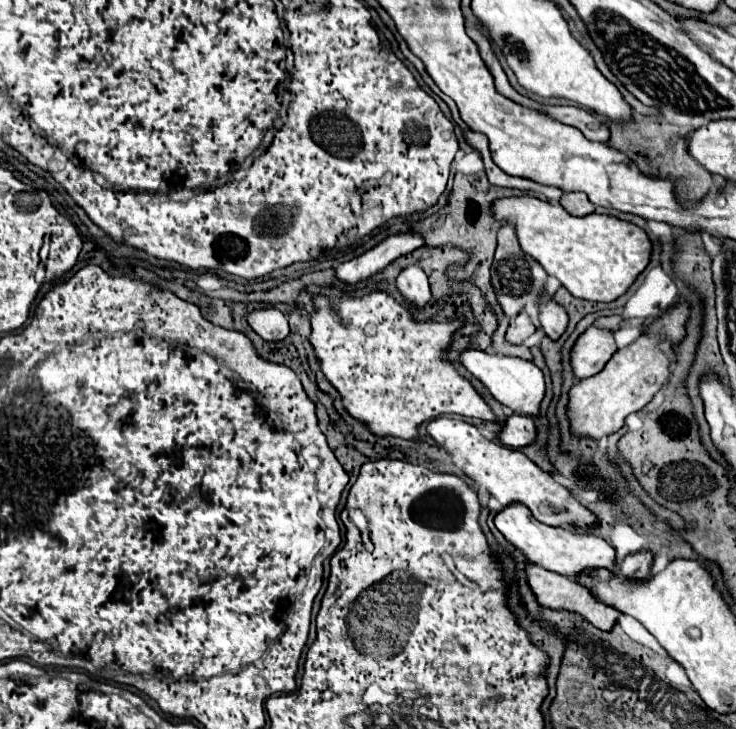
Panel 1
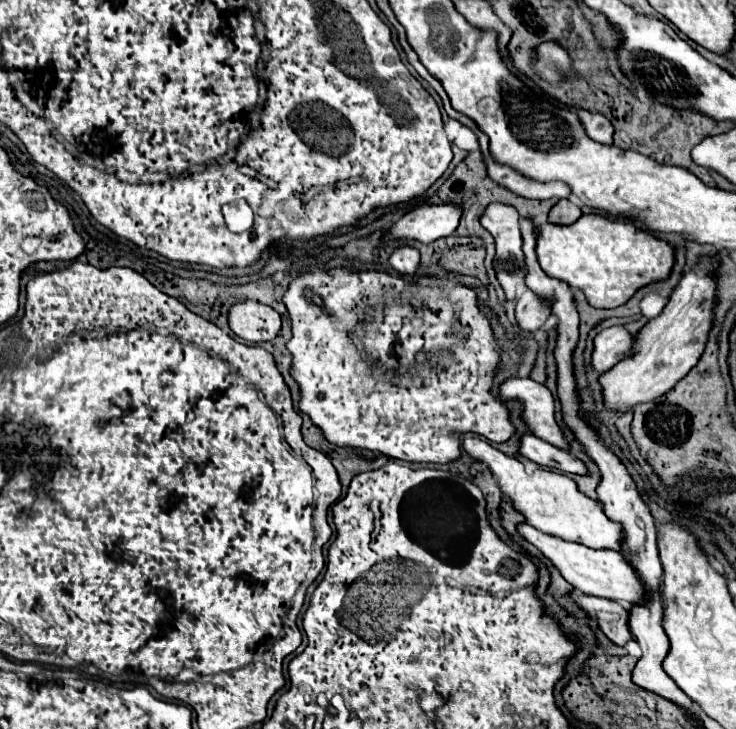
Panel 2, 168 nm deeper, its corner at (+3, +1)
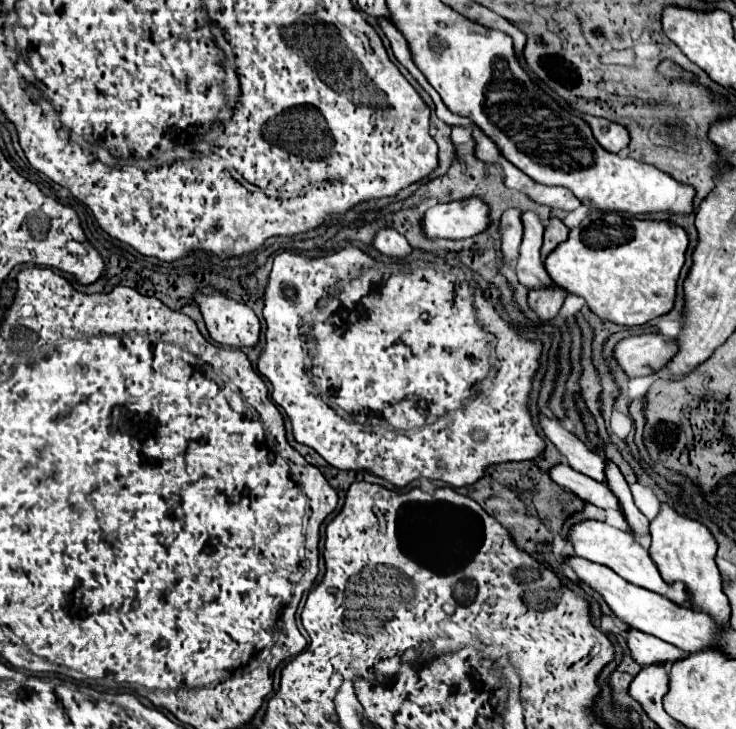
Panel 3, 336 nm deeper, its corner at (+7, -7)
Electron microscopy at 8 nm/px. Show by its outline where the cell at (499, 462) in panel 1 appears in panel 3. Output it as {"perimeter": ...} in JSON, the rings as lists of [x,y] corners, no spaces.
{"perimeter":[[[584,519],[584,521],[578,521],[570,527],[568,531],[568,541],[572,543],[574,547],[574,553],[578,557],[584,557],[588,561],[594,561],[594,563],[602,563],[602,565],[608,565],[610,569],[614,569],[620,577],[624,577],[626,581],[638,585],[638,587],[644,587],[648,591],[654,591],[654,593],[660,593],[660,595],[666,595],[670,601],[678,603],[678,605],[688,605],[688,595],[684,595],[684,585],[682,583],[674,583],[674,585],[668,585],[656,565],[652,563],[648,551],[636,543],[634,535],[632,533],[626,533],[626,531],[620,531],[604,521],[596,521],[596,519]]]}

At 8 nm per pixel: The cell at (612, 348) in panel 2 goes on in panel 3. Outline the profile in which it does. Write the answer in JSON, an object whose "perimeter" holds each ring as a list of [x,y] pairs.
{"perimeter":[[[664,335],[626,337],[614,347],[614,361],[628,377],[644,377],[660,371],[676,353],[676,345]]]}

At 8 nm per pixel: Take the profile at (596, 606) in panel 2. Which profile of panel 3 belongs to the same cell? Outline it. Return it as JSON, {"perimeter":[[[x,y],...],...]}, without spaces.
{"perimeter":[[[636,629],[626,631],[626,645],[632,653],[632,659],[638,661],[640,665],[664,663],[664,661],[672,663],[672,661],[686,657],[686,653],[680,651],[678,647],[672,647],[670,643],[664,643],[662,639],[656,639],[652,635],[636,631]]]}

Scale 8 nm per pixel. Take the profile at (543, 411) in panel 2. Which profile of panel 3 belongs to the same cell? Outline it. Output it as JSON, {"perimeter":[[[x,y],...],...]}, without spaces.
{"perimeter":[[[538,413],[538,423],[544,435],[556,445],[556,449],[568,461],[570,467],[596,481],[604,481],[604,459],[592,449],[588,449],[576,435],[572,435],[562,425],[562,419],[546,417],[544,413]]]}

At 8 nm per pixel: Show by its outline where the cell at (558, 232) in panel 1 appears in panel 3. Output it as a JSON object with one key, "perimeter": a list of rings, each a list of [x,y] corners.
{"perimeter":[[[592,211],[580,227],[570,229],[568,239],[552,255],[546,255],[544,267],[556,285],[584,297],[600,319],[632,327],[672,309],[686,247],[684,229],[668,221],[640,221],[620,213]]]}

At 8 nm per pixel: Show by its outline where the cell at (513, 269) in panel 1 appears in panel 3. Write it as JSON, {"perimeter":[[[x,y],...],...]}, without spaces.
{"perimeter":[[[508,209],[500,219],[500,253],[506,263],[514,265],[518,259],[518,245],[522,241],[522,221],[518,209]]]}

